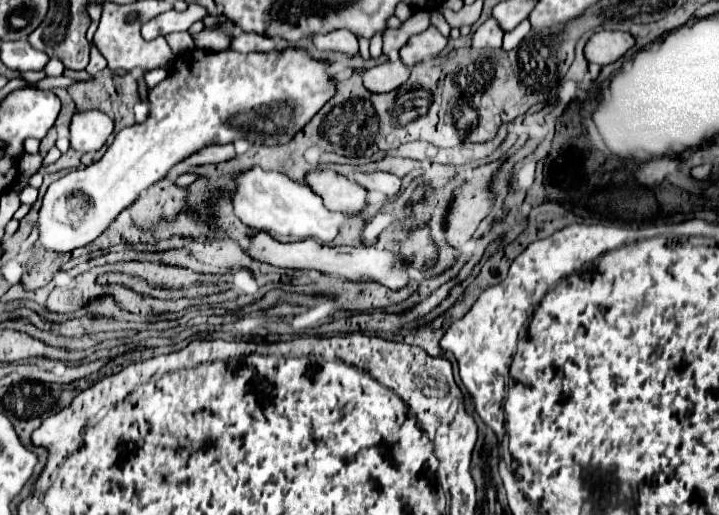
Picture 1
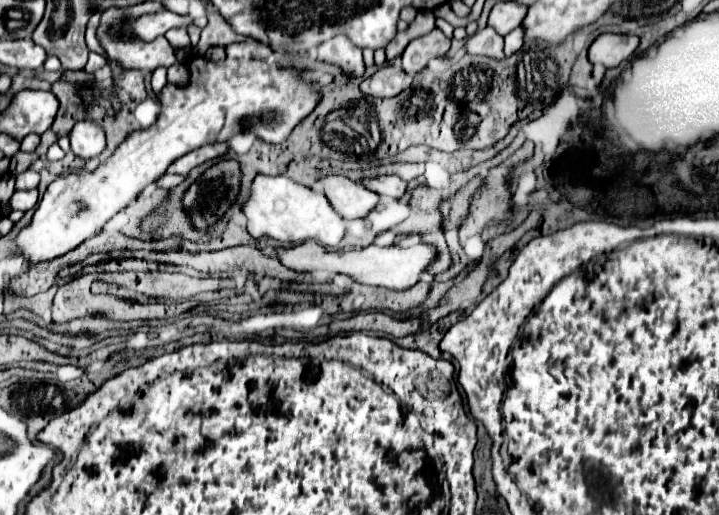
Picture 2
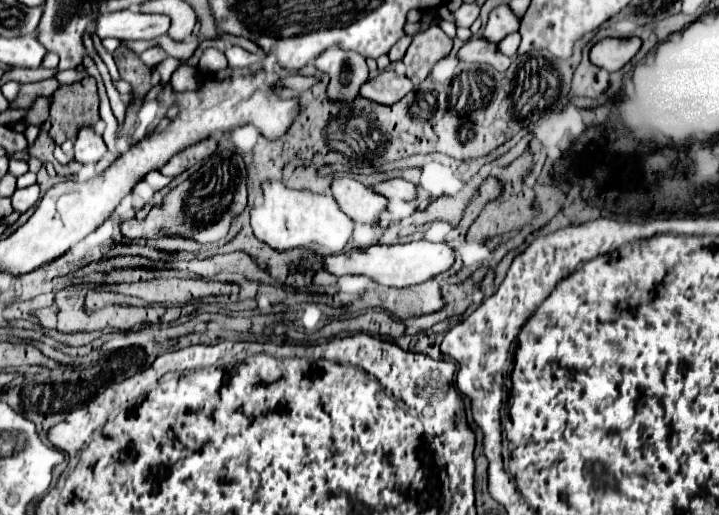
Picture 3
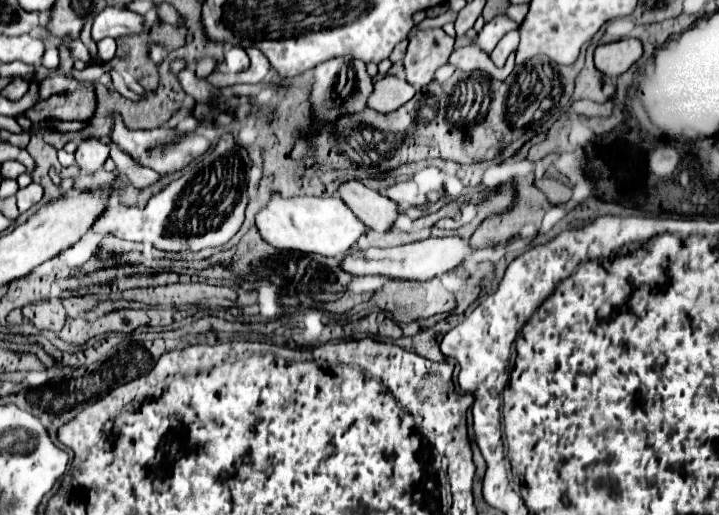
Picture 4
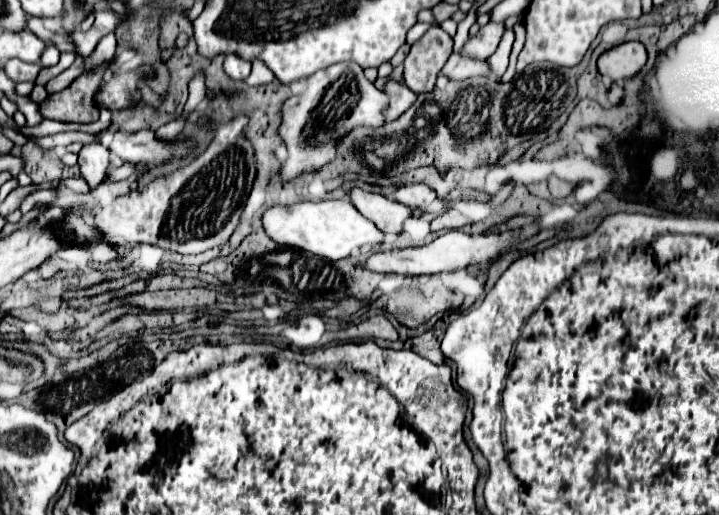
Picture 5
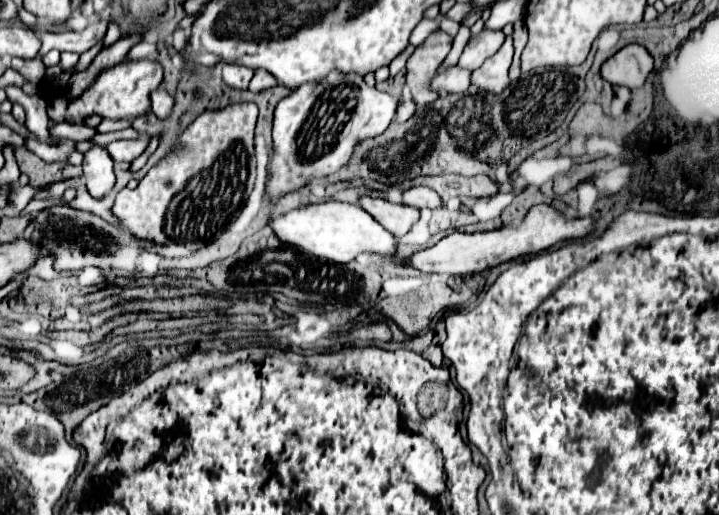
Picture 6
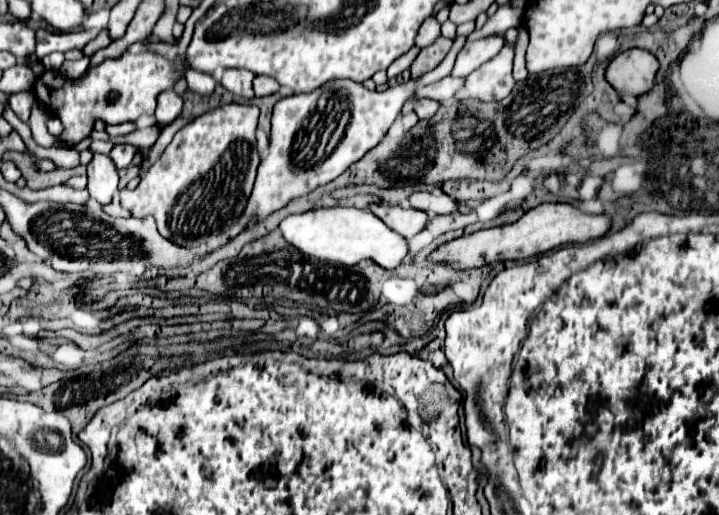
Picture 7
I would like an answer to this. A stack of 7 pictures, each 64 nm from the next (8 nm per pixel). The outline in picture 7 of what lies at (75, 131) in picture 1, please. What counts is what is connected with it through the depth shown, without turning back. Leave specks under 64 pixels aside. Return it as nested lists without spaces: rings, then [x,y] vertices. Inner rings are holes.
[[[94,154],[88,164],[88,192],[100,204],[108,204],[118,190],[118,172],[110,156]]]

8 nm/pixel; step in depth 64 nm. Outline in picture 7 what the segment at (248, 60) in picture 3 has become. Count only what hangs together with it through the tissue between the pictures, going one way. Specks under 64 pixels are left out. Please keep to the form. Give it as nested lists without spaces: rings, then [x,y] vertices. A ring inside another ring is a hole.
[[[228,68],[228,70],[224,70],[220,84],[226,90],[230,90],[232,94],[238,94],[238,96],[244,96],[244,98],[254,98],[252,80],[254,80],[252,72],[242,70],[242,68]]]

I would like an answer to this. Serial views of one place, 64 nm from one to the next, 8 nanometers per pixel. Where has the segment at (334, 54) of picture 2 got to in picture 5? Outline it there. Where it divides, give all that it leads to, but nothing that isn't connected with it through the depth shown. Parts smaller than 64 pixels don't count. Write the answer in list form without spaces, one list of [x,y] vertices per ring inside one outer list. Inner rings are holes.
[[[338,62],[308,78],[304,94],[292,96],[282,108],[280,136],[286,144],[288,156],[282,162],[282,176],[286,180],[302,172],[318,170],[336,158],[336,140],[354,126],[380,126],[384,124],[382,108],[388,104],[384,92],[366,80],[364,70],[356,62]],[[338,72],[338,74],[336,74]],[[348,106],[354,106],[348,110]]]

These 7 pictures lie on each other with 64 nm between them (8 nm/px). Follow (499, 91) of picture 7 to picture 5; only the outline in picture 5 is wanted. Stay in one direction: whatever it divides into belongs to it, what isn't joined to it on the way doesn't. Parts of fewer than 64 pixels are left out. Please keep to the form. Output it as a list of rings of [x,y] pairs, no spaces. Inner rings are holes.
[[[506,30],[502,36],[502,42],[498,46],[498,50],[488,58],[490,66],[492,66],[492,72],[494,72],[494,78],[498,80],[509,64],[510,50],[514,44],[514,32],[513,30]]]

